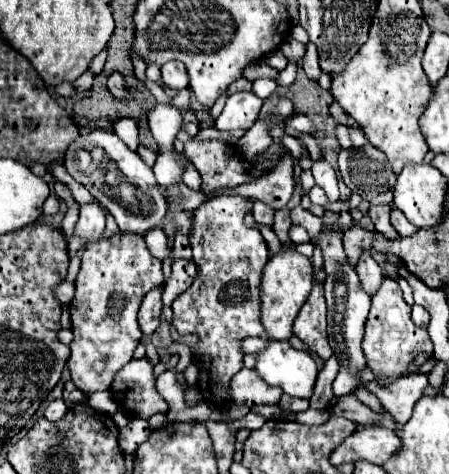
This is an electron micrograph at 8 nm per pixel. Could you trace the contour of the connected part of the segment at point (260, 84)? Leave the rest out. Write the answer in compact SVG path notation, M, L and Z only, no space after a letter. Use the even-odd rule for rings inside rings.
M261 78L261 80L255 80L255 82L253 82L253 92L255 92L259 98L271 96L271 94L275 92L275 88L277 88L277 84L275 84L273 80L269 80L269 78Z

